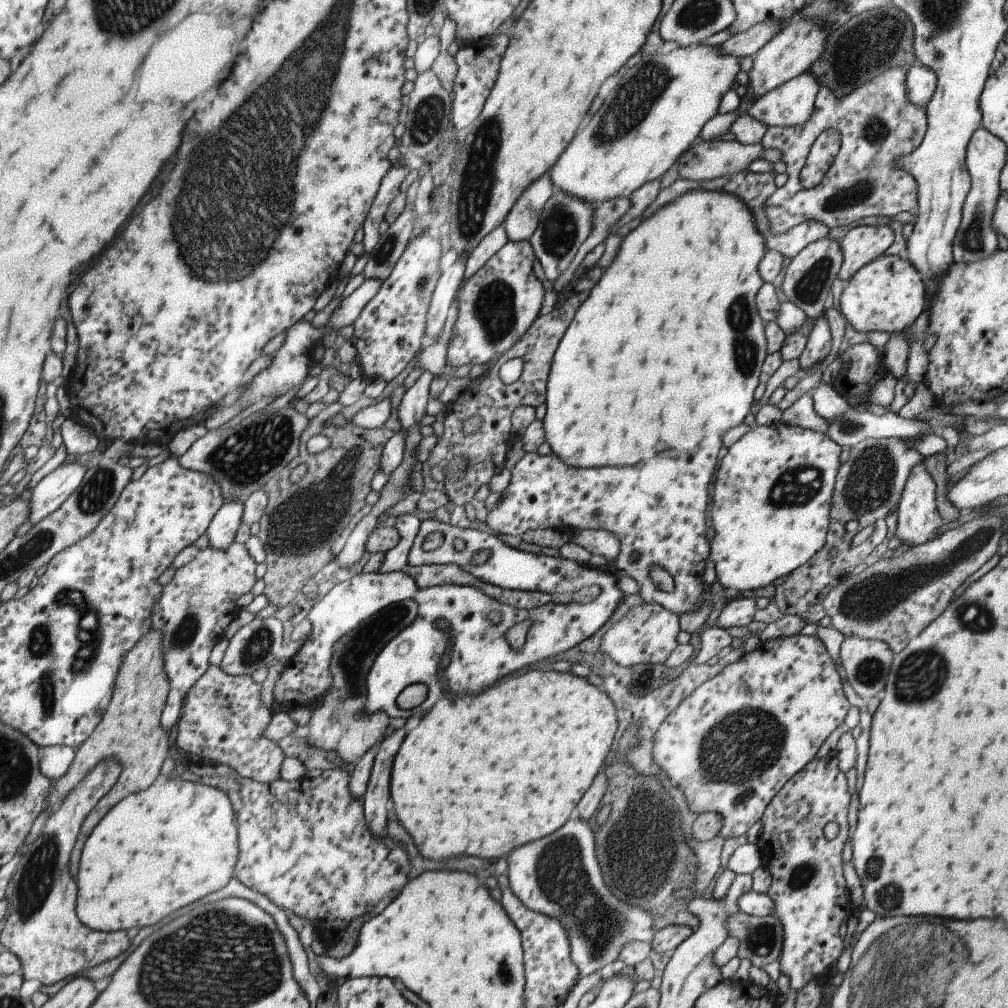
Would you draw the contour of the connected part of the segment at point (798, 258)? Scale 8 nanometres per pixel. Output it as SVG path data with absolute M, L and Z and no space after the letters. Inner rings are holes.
M827 236L816 240L790 260L784 272L782 292L786 294L790 302L805 312L806 317L820 318L825 314L824 304L835 280L838 279L842 262L844 262L844 256L842 256L842 248L838 241Z

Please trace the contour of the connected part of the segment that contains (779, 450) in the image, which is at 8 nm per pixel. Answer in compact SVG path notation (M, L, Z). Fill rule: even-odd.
M781 420L769 426L755 424L728 449L717 465L712 492L712 524L715 534L708 560L714 562L718 582L738 592L758 590L788 576L806 564L826 544L832 494L842 447L822 432L788 426Z

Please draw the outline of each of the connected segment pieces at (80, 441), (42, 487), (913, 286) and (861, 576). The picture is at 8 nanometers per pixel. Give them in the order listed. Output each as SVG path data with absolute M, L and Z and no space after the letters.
M67 418L61 428L62 440L67 448L67 454L80 456L81 454L93 452L98 447L100 440L90 426Z
M72 462L50 472L33 488L28 527L52 514L80 486L89 465Z
M880 255L865 264L845 284L840 295L840 310L856 332L902 332L924 312L927 292L916 266L898 255Z
M995 509L989 515L981 515L953 529L948 528L930 542L912 546L900 555L882 558L862 572L848 576L838 586L828 590L822 600L825 613L831 618L832 627L845 637L857 636L884 641L895 655L902 652L910 639L916 638L934 618L938 618L948 608L955 591L965 580L996 554L1004 536L1002 526L1006 513L1006 509Z

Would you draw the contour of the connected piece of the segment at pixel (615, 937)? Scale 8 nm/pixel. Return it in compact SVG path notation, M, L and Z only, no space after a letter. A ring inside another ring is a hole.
M574 814L558 830L534 842L514 848L507 856L509 885L516 898L530 910L558 918L570 940L570 958L578 966L579 979L600 972L619 958L618 954L626 942L632 940L650 943L655 932L652 917L638 906L628 906L618 900L604 882L602 870L597 859L595 838L588 821Z

